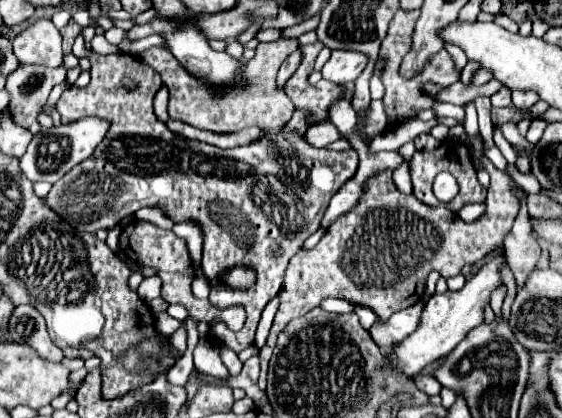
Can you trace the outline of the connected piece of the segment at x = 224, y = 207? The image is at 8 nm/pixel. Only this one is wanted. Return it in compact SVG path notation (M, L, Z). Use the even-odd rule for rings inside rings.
M82 36L74 42L74 54L88 56L92 62L92 80L84 88L70 86L60 102L58 112L62 124L78 120L78 116L96 116L110 120L112 128L106 134L104 142L96 148L96 152L84 160L82 164L74 166L62 180L58 180L52 190L44 196L44 202L68 222L72 228L84 230L94 234L98 228L114 228L124 216L134 214L138 208L144 206L158 206L162 208L174 222L182 220L198 220L204 228L204 254L202 254L202 270L210 280L212 292L208 300L214 306L234 306L242 304L248 308L248 320L240 332L232 332L221 320L210 324L208 338L218 346L228 346L232 350L244 350L254 342L254 332L260 320L264 306L280 292L286 266L290 258L302 248L304 240L320 228L320 220L328 208L330 198L346 184L358 170L358 154L354 150L332 152L326 148L312 148L306 144L304 136L298 134L284 134L282 130L266 132L266 136L250 146L220 150L216 146L194 142L172 134L164 122L160 122L154 114L152 100L158 88L162 86L160 74L150 68L140 56L130 54L96 54L86 52ZM130 78L136 80L136 88L124 88L122 80ZM248 266L256 272L256 282L246 290L230 288L222 282L222 274L230 268Z

